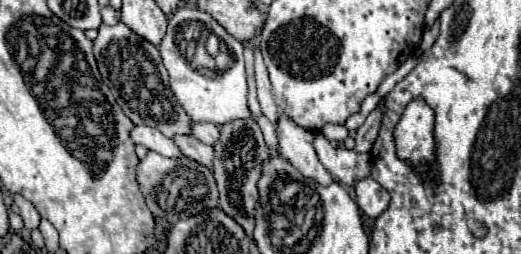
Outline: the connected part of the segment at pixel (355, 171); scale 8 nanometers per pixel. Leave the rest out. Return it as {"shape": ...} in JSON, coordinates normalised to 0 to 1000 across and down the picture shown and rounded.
{"shape":[[[622,528],[603,543],[603,591],[622,646],[622,661],[641,693],[645,717],[672,732],[710,685],[710,614],[687,614],[664,583],[641,583]]]}

